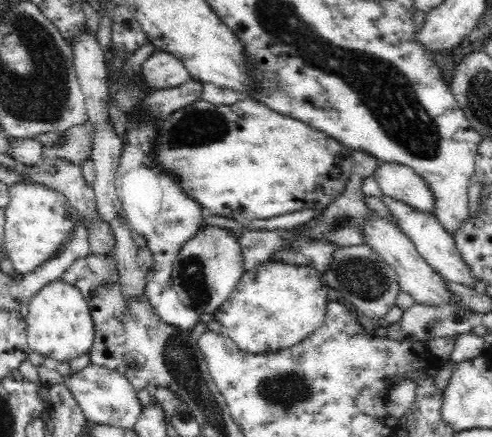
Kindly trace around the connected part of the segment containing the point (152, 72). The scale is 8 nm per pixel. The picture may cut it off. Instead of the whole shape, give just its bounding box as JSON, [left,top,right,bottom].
[139,51,191,90]

